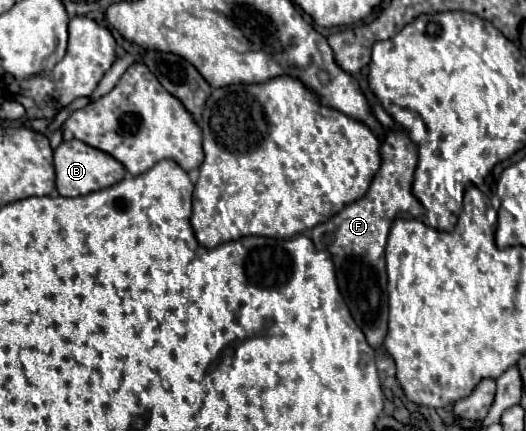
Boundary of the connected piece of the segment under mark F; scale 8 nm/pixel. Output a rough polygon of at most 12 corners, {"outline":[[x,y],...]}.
{"outline":[[386,131],[366,195],[312,239],[372,349],[388,333],[384,249],[420,219],[416,145]]}

